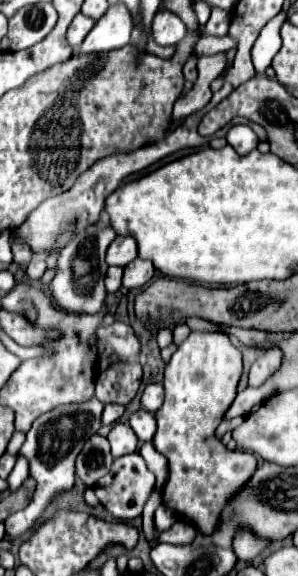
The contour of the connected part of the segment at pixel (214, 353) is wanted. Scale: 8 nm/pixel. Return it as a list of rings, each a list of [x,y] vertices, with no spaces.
[[[192,332],[174,352],[172,360],[164,370],[164,388],[166,398],[162,408],[156,412],[158,430],[152,438],[154,448],[166,456],[168,460],[168,480],[162,490],[162,504],[172,510],[178,520],[186,520],[194,524],[204,536],[210,536],[220,528],[220,514],[228,500],[236,496],[250,482],[252,474],[258,468],[258,460],[250,452],[228,450],[220,438],[216,436],[218,424],[224,420],[224,412],[236,398],[238,380],[242,376],[242,354],[228,340],[226,334],[210,334],[210,332]]]

